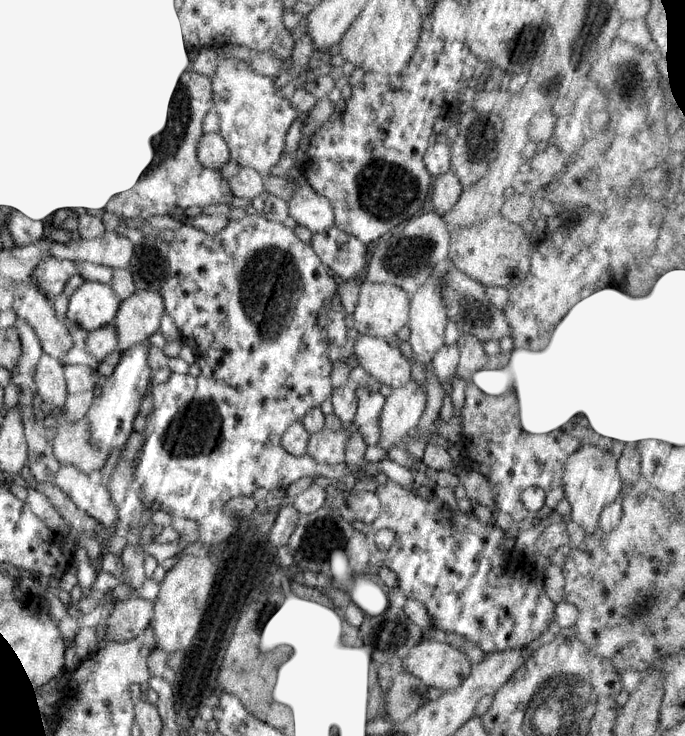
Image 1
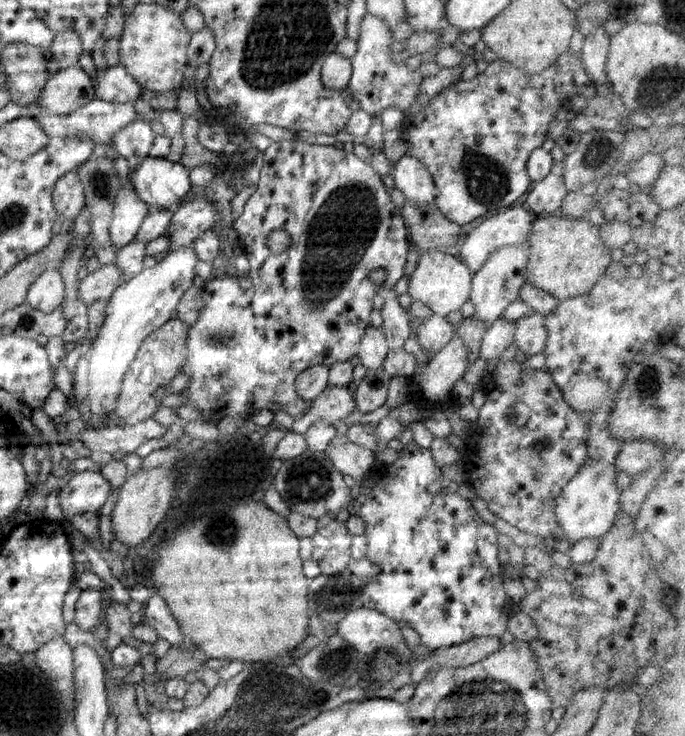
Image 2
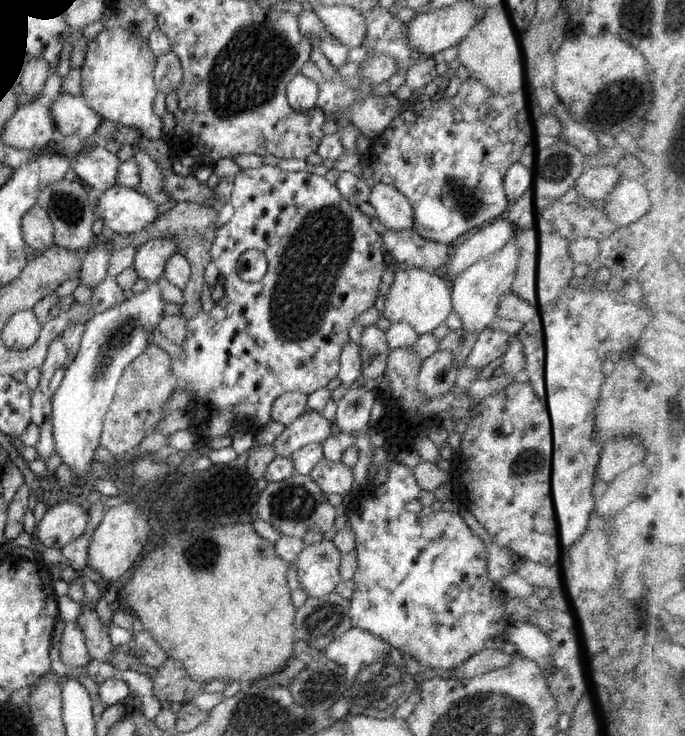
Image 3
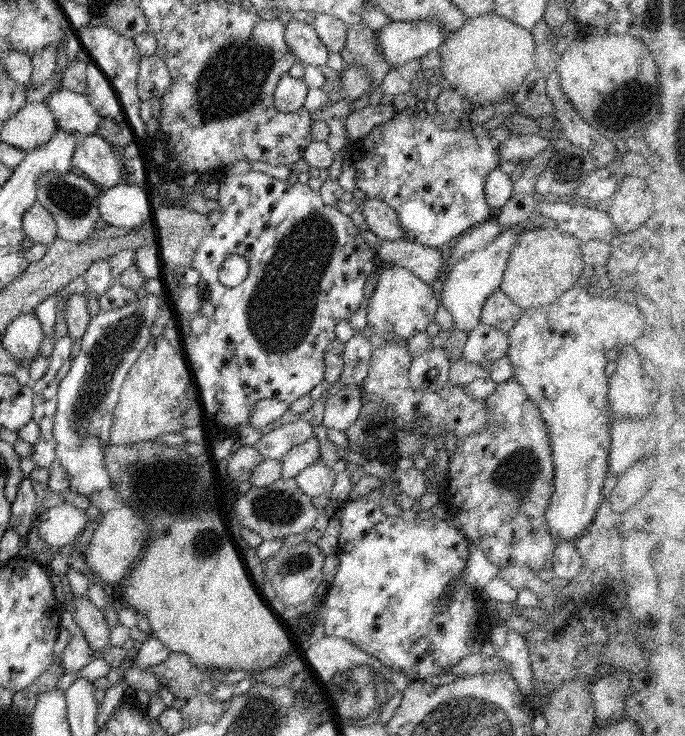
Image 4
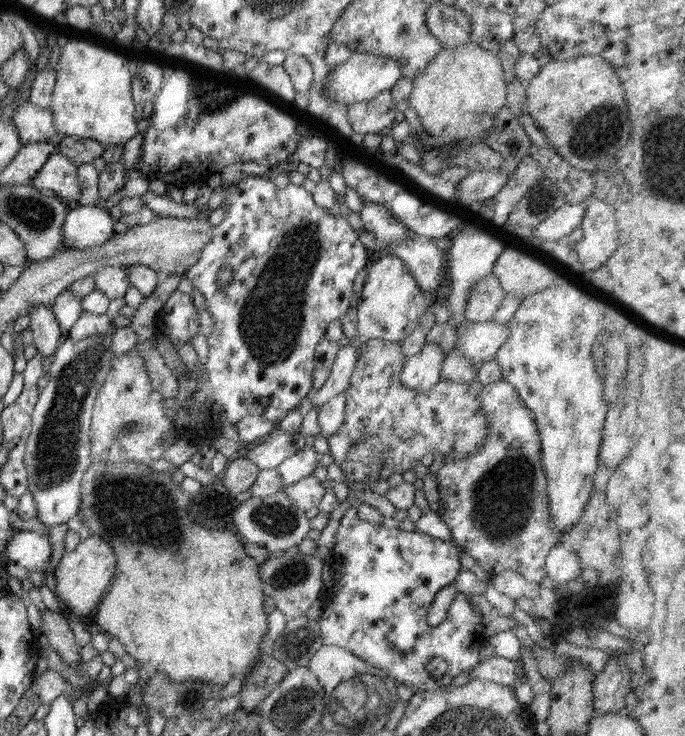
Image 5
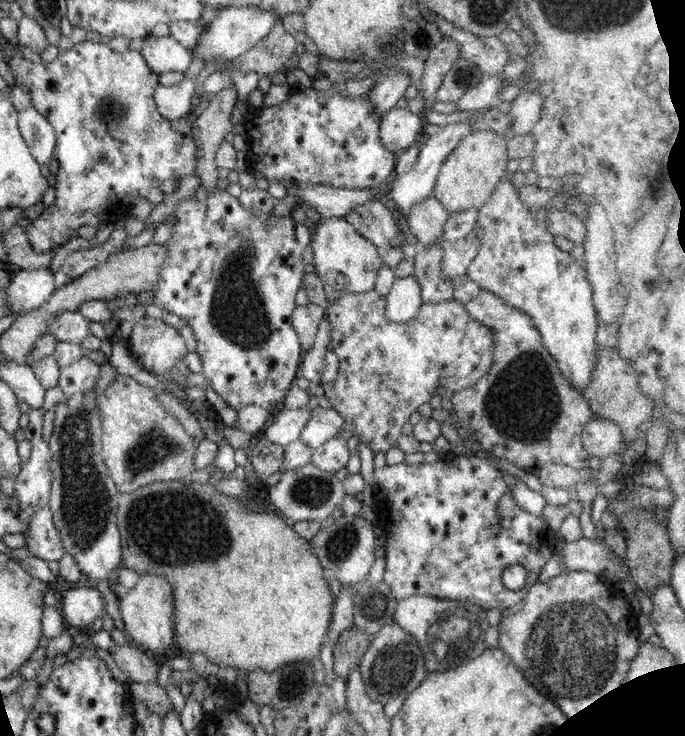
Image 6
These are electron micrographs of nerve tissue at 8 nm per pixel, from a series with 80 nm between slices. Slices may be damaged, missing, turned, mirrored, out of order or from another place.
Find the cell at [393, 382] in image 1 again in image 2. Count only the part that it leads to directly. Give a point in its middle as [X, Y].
[435, 332]

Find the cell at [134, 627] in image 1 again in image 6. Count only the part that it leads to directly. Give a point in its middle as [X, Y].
[83, 605]

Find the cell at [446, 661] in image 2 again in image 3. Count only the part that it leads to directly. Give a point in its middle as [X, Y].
[489, 660]

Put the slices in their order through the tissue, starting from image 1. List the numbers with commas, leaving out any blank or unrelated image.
1, 2, 3, 4, 5, 6

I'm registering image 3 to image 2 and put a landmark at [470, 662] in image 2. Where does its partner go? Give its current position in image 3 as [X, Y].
[468, 678]

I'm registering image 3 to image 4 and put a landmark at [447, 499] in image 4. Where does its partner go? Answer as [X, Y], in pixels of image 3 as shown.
[460, 496]

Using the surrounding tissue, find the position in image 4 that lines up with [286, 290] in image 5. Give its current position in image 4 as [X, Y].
[293, 288]

